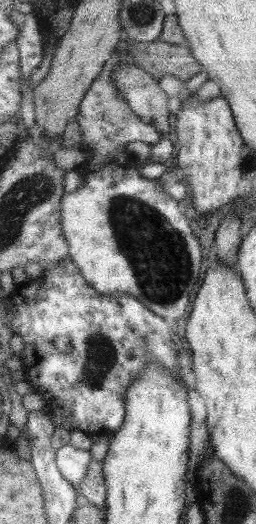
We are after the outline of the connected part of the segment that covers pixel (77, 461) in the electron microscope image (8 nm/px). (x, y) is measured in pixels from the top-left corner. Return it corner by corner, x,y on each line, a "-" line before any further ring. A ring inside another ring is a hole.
69,444
55,450
55,465
57,471
62,475
64,481
68,481
68,485
78,494
78,485
88,469
88,462
91,457
89,451
76,449

